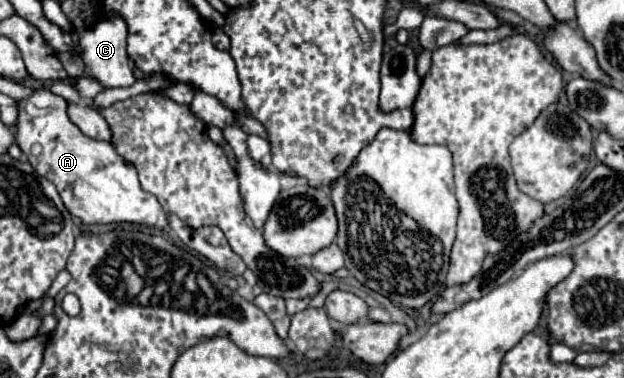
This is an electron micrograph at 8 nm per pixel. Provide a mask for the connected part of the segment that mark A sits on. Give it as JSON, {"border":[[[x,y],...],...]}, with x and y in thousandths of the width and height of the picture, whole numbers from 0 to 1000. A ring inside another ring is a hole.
{"border":[[[58,233],[42,265],[29,270],[26,381],[45,413],[54,450],[77,471],[96,508],[103,545],[135,593],[218,587],[263,603],[269,571],[253,529],[224,497],[218,450],[202,434],[176,376],[141,365],[106,307],[106,265],[74,233]],[[64,381],[67,407],[54,413],[51,386]]]}

